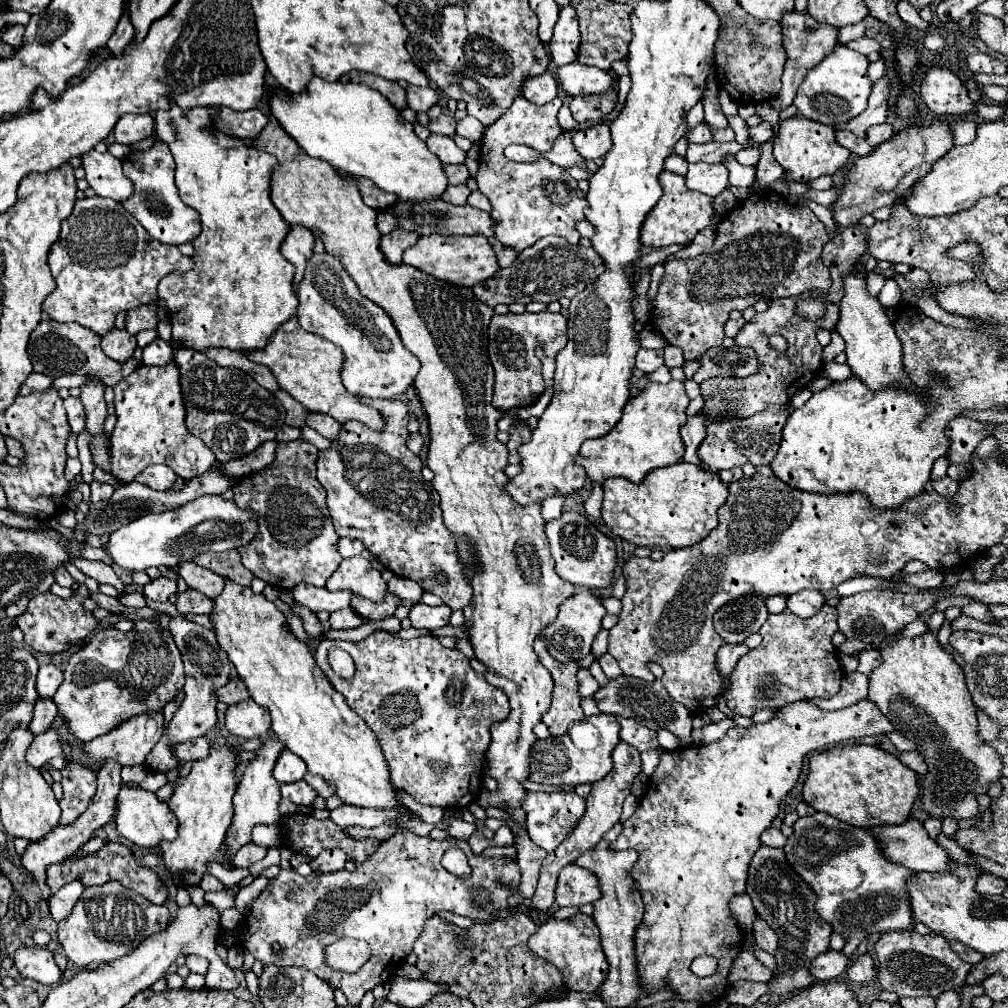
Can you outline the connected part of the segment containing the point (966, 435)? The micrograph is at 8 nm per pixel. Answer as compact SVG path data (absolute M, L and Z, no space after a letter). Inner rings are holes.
M958 416L956 420L952 420L946 426L946 438L950 440L950 450L948 450L948 458L952 464L960 464L960 462L970 462L970 456L974 452L974 448L980 444L980 440L986 438L988 424Z

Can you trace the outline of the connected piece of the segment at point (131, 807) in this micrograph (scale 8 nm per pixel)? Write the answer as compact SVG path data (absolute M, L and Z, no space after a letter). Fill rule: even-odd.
M124 786L118 794L116 828L126 840L138 844L140 848L154 848L154 846L158 846L160 840L176 838L178 820L174 816L174 812L168 808L168 804L158 800L158 796L154 792L142 790L140 786Z

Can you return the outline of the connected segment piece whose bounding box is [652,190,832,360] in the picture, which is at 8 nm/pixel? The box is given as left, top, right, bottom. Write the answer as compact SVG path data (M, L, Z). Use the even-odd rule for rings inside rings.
M770 190L750 194L740 208L730 210L716 228L716 242L710 250L696 258L668 260L664 262L664 276L658 286L656 308L652 312L652 324L668 340L684 352L684 360L698 360L710 348L722 346L724 324L732 310L746 310L758 300L772 302L774 298L800 296L810 290L826 292L830 288L830 270L822 260L822 246L830 240L826 226L816 218L810 208L790 206L782 196Z

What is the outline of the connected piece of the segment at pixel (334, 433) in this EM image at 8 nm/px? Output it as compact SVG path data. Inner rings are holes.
M314 412L308 416L306 424L328 440L336 440L342 432L342 424L336 424L336 420L332 420L330 416L320 416L320 414L314 414Z

